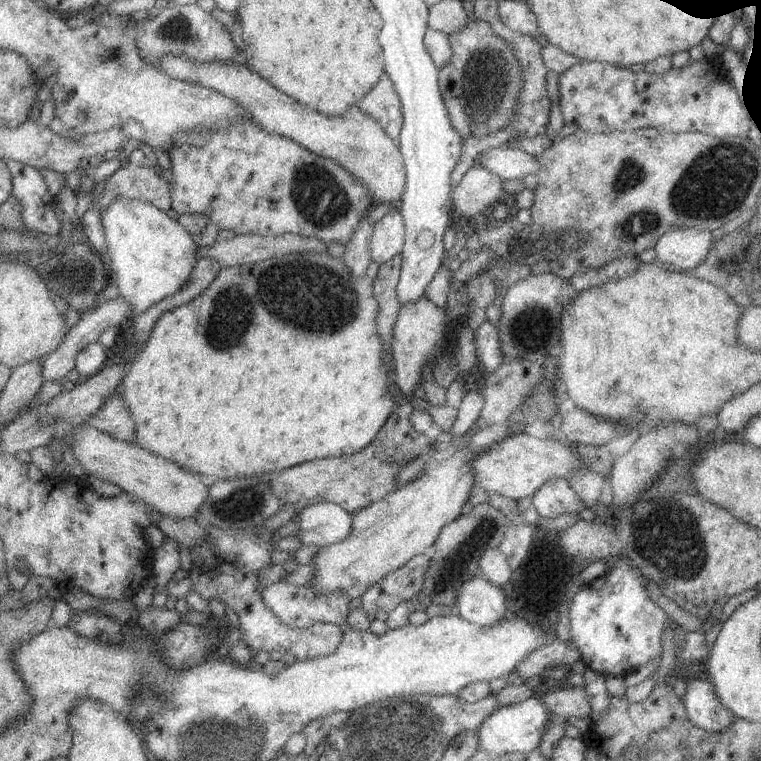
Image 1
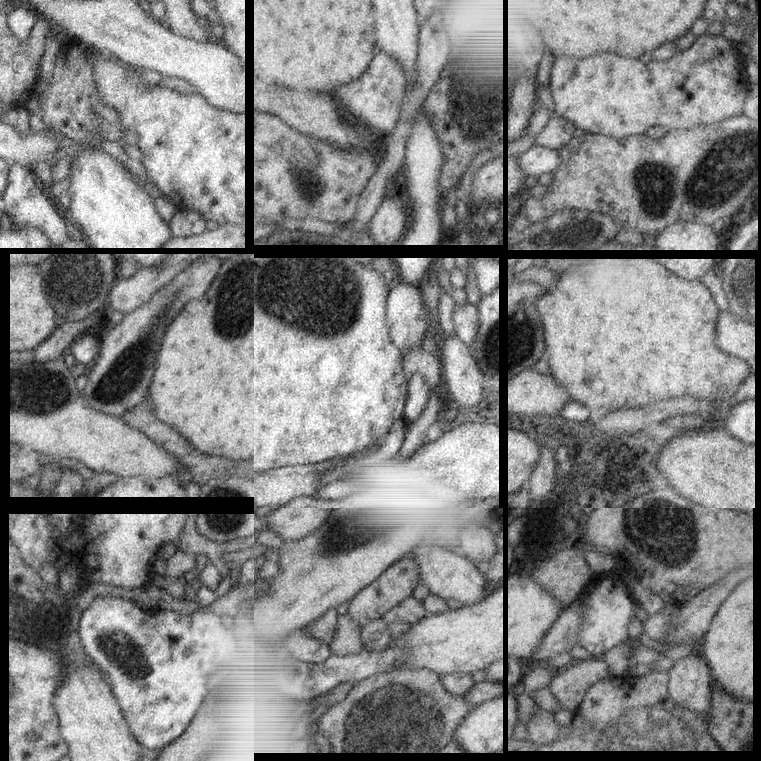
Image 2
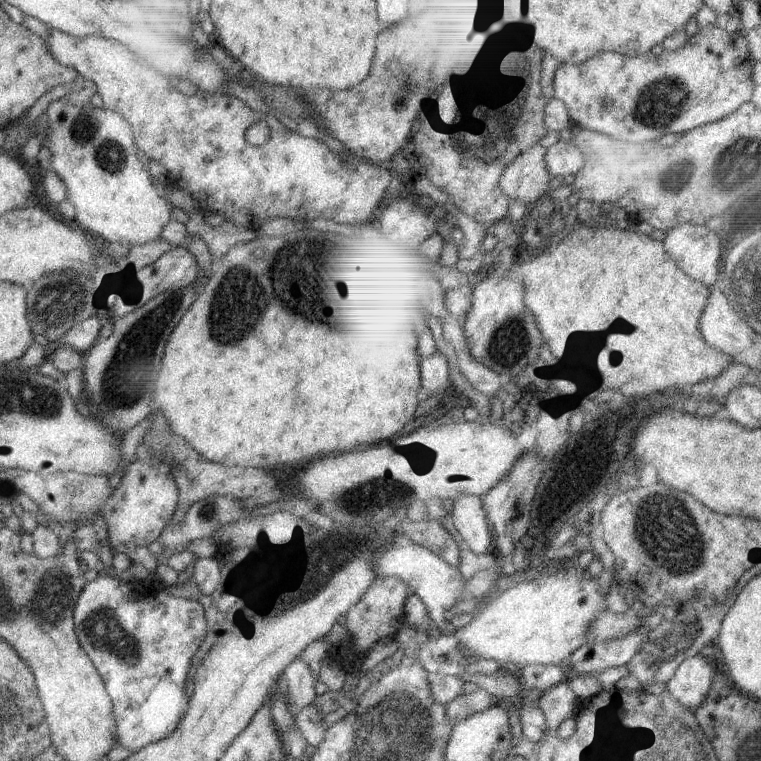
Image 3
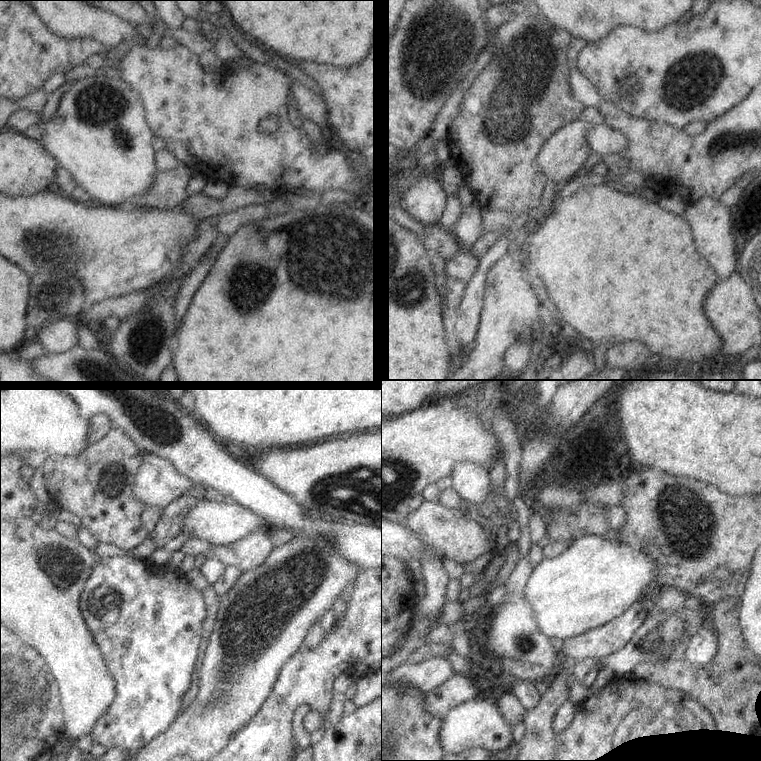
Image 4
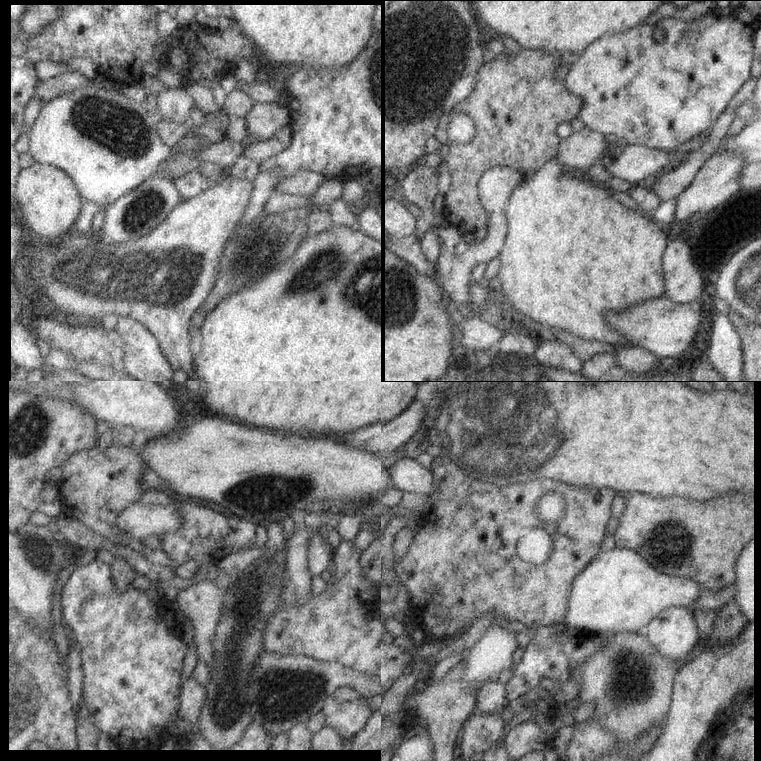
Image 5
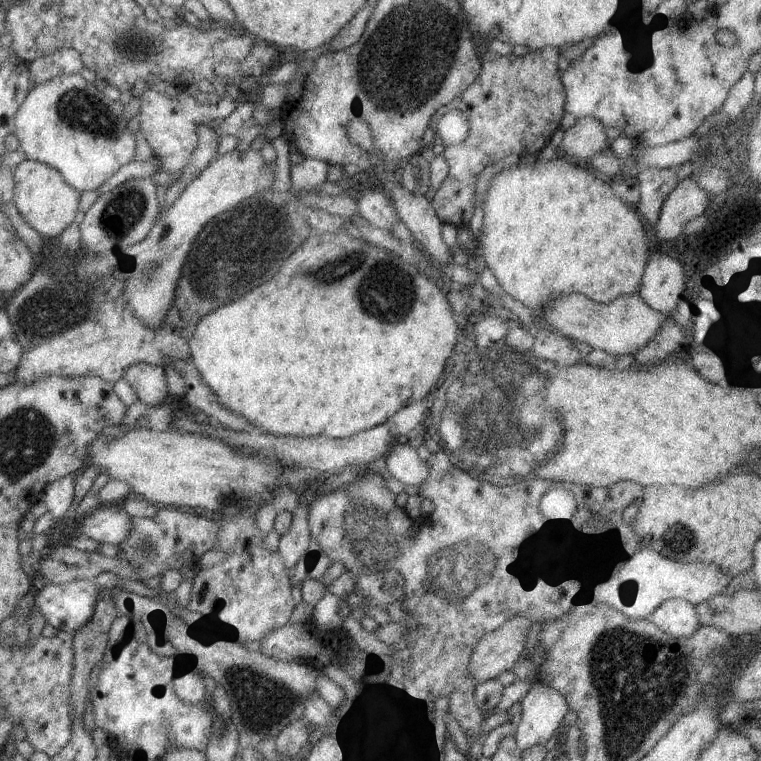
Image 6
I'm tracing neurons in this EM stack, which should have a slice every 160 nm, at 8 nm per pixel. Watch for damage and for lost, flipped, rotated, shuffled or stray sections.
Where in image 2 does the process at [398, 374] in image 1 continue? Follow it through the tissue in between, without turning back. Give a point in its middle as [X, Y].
[406, 319]

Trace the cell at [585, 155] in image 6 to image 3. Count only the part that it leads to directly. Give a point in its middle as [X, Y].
[526, 178]

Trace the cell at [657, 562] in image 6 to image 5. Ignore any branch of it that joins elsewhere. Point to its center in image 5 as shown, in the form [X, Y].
[618, 591]

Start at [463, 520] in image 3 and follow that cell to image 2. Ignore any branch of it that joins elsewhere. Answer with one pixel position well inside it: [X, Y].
[478, 544]

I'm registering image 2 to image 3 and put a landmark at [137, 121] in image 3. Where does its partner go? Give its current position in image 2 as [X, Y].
[128, 115]

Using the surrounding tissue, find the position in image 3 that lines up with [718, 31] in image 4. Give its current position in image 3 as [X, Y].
[693, 48]

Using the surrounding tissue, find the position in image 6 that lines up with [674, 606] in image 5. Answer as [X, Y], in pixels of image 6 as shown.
[682, 605]

